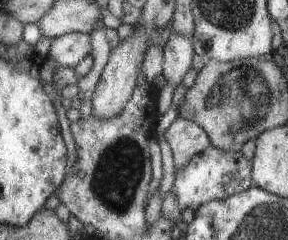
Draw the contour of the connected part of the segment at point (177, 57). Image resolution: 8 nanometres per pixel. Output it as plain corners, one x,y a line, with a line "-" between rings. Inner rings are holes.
171,33
163,48
163,69
161,75
166,83
171,83
179,88
180,77
191,67
194,51
192,48
192,36
182,36

